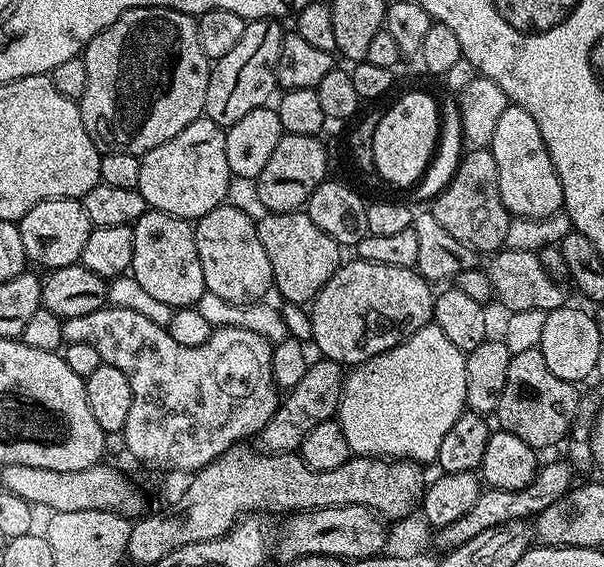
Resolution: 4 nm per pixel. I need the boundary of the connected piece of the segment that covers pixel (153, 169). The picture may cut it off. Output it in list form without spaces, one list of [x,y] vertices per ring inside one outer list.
[[[200,116],[180,135],[176,135],[168,143],[148,151],[141,158],[142,174],[140,175],[139,191],[144,195],[147,206],[159,213],[167,213],[173,217],[183,217],[188,222],[193,222],[199,217],[208,215],[208,211],[217,209],[227,200],[230,193],[232,174],[228,167],[228,151],[226,150],[226,129],[218,125],[211,117]]]

